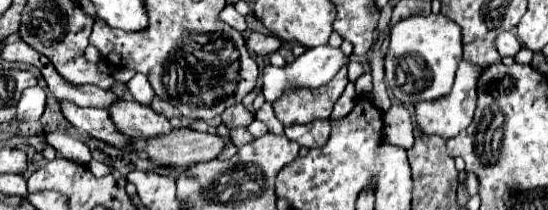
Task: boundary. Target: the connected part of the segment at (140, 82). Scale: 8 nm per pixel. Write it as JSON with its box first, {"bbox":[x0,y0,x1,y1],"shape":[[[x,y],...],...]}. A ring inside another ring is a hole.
{"bbox":[127,74,155,104],"shape":[[[135,74],[129,82],[127,82],[127,88],[131,92],[131,96],[141,102],[141,104],[149,104],[149,100],[155,96],[149,80],[143,76],[143,74]]]}

